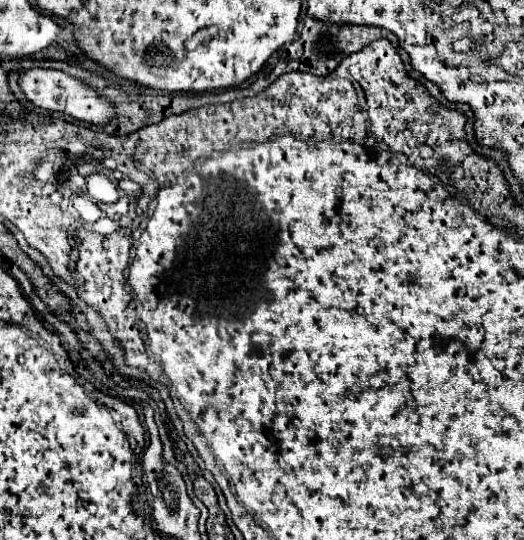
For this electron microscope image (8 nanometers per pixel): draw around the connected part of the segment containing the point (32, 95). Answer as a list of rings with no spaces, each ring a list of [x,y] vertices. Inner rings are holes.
[[[32,68],[26,70],[24,74],[20,74],[18,78],[20,90],[24,92],[26,100],[30,100],[34,106],[44,108],[44,110],[52,110],[52,112],[60,112],[60,114],[68,114],[72,118],[90,122],[90,124],[110,124],[116,114],[114,114],[114,106],[106,102],[106,98],[98,96],[94,88],[86,86],[84,82],[60,72],[60,70],[46,70],[46,68]]]

